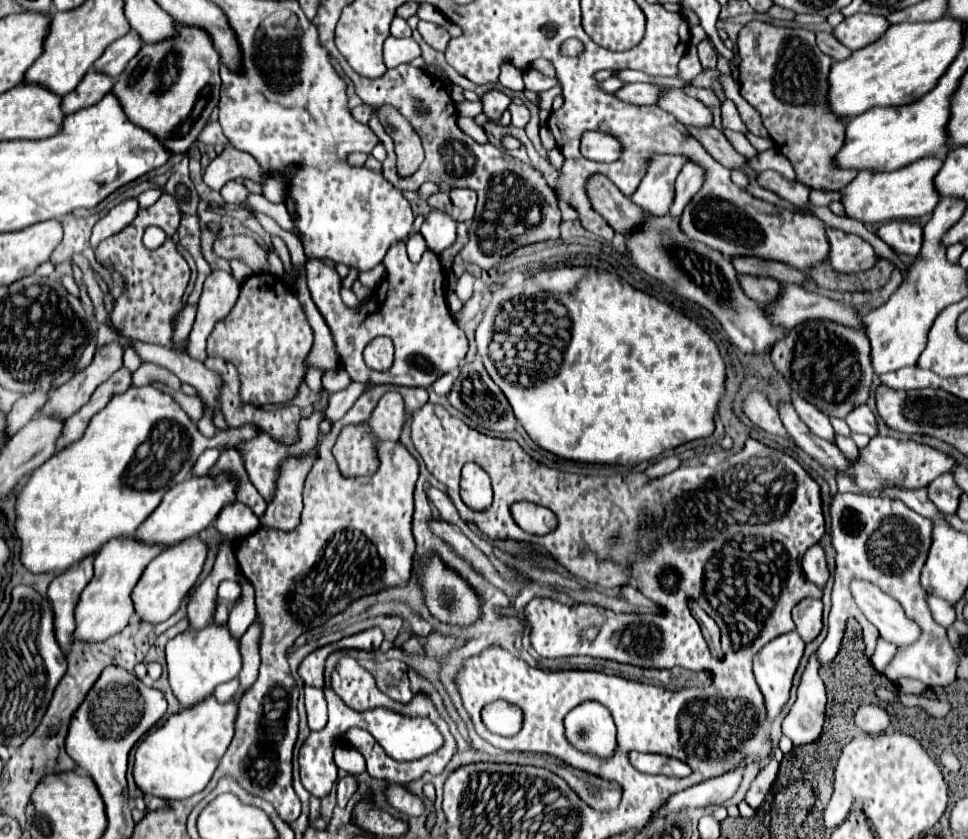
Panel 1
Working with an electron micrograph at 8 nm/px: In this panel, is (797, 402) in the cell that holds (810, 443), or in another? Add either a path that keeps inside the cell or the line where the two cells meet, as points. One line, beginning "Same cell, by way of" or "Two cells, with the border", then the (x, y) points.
Two cells, with the border (791, 403), (798, 416), (814, 434), (817, 434), (820, 438), (830, 439), (830, 442), (833, 442)

